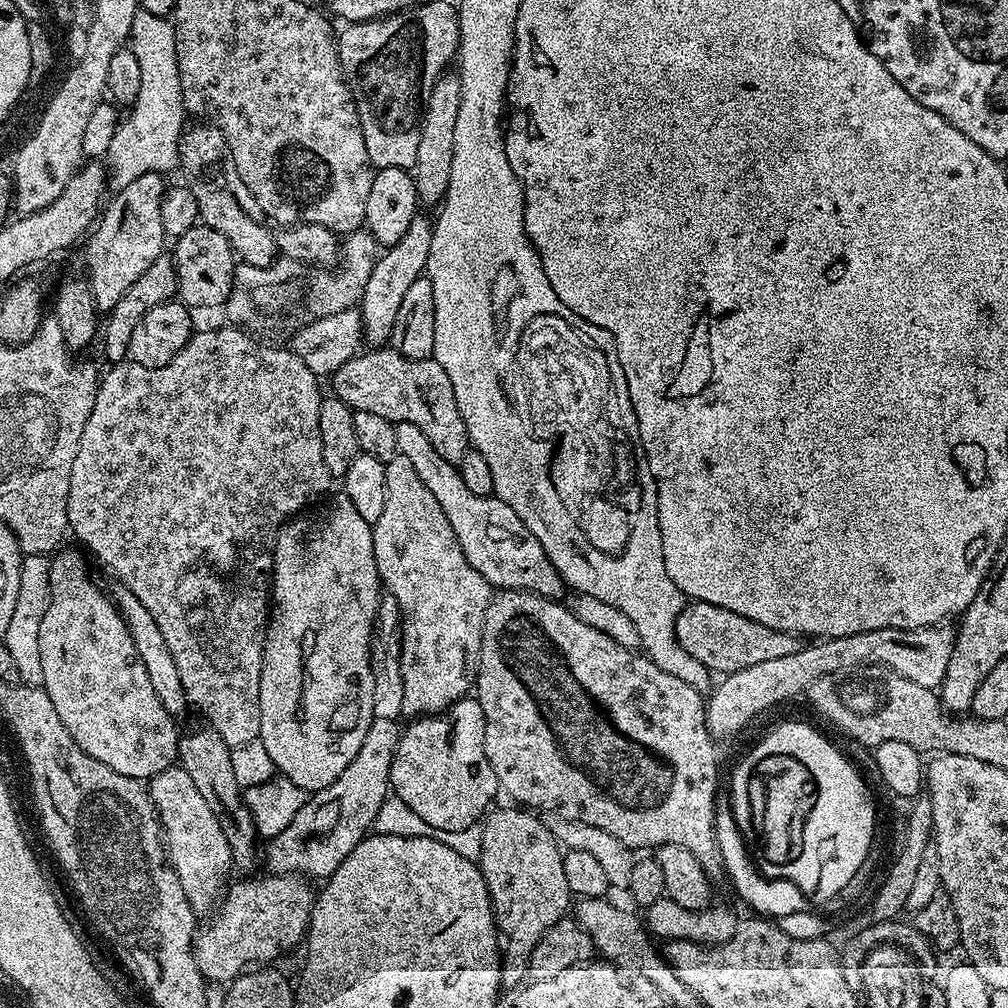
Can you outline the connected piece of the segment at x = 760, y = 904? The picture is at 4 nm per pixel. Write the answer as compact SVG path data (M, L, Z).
M720 794L716 797L716 837L718 846L722 850L724 859L724 871L727 879L732 879L734 887L740 891L740 896L753 908L753 913L764 918L777 918L782 915L798 914L813 905L813 898L806 894L803 888L799 888L790 878L774 878L774 874L768 873L760 860L755 860L750 851L750 838L740 832L736 825L736 815L731 799L727 795Z

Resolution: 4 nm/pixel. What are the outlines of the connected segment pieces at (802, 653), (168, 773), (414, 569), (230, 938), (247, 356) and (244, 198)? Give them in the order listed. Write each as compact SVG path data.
M933 626L919 630L883 628L809 643L812 645L809 648L808 645L801 646L798 654L786 654L786 658L757 662L754 666L746 666L746 670L727 673L721 679L724 681L717 688L715 685L707 697L708 730L716 738L732 736L739 728L746 727L759 712L764 712L783 700L794 699L799 692L807 693L818 678L835 677L849 670L868 670L871 669L868 668L871 664L880 664L876 666L896 672L918 686L939 689L946 676L946 666L950 666L950 654L955 641L951 627L948 629L948 626Z
M179 766L162 770L152 777L147 781L146 791L156 808L167 861L176 872L190 908L211 909L221 899L229 883L228 871L233 871L234 868L230 846L226 842L220 820L214 810L206 806L206 798L198 794L190 774L186 774L186 770Z
M397 454L385 463L386 506L382 506L382 518L372 525L374 558L383 587L396 599L396 608L404 615L400 624L400 655L403 697L402 713L408 718L419 718L447 713L451 704L469 695L474 684L474 669L480 662L480 635L484 625L484 611L492 599L493 589L466 562L446 514L442 514L442 500L428 489L426 481L412 464L404 464L403 455Z
M264 874L261 880L252 880L256 878L240 879L244 880L238 881L236 885L233 883L223 893L218 907L211 913L211 915L213 914L212 921L197 936L196 933L194 936L194 944L196 940L194 953L198 970L204 976L205 981L217 980L221 986L227 985L253 966L271 965L276 962L272 960L278 959L287 948L294 947L299 940L301 943L308 931L308 919L312 916L314 888L312 892L311 886L308 885L311 883L307 879L301 878L299 875L271 874Z
M227 326L228 328L212 328L209 332L193 331L192 337L186 342L186 346L182 346L182 350L178 350L178 354L166 366L162 366L161 370L166 370L166 384L164 388L160 388L158 392L162 402L164 402L164 416L158 416L152 426L152 434L140 438L140 442L134 444L142 444L142 446L132 446L130 448L122 446L120 448L120 362L113 363L108 368L108 373L99 377L96 386L96 397L94 398L94 410L90 410L90 418L86 422L86 430L82 430L82 442L78 446L78 454L74 458L74 466L70 474L70 494L68 495L68 526L71 535L76 535L110 571L117 577L119 583L124 584L134 592L135 597L158 624L158 629L162 632L162 637L166 640L167 646L170 648L170 654L173 655L174 662L177 663L178 674L181 675L182 686L185 694L188 697L188 703L194 709L197 708L202 715L205 716L207 727L213 728L218 734L222 734L222 742L226 742L228 747L233 749L238 746L243 746L246 742L259 737L260 734L260 679L262 678L262 658L264 657L264 633L268 630L268 618L270 615L270 573L272 570L272 550L276 546L276 535L279 534L281 526L287 524L308 504L308 499L315 494L319 488L324 488L330 481L330 473L326 470L326 466L322 462L322 438L320 437L320 401L322 393L320 393L321 381L317 375L312 373L307 368L302 358L295 353L284 348L271 348L268 344L259 344L259 339L253 338L247 331L241 330L236 326Z
M196 122L180 133L179 171L184 171L183 183L198 202L200 220L226 238L233 252L250 266L270 266L277 259L276 237L268 229L264 212L250 194L246 182L234 166L234 158L226 138L211 123Z

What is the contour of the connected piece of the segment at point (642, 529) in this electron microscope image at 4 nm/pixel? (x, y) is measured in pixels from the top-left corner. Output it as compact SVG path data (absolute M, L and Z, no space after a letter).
M448 188L438 211L440 213L434 216L432 225L426 269L430 286L434 286L434 350L431 359L446 370L446 378L450 378L450 386L454 386L454 402L458 402L458 414L462 414L468 443L475 452L482 454L482 458L486 458L490 474L494 477L494 495L506 502L506 506L510 506L510 510L522 518L526 530L540 540L550 562L569 589L577 588L577 593L610 602L610 606L618 606L618 610L622 610L622 614L634 622L640 648L654 662L654 666L658 666L658 670L666 670L666 674L682 678L686 686L695 688L701 694L707 693L710 688L708 668L690 658L690 654L686 654L686 650L682 650L676 641L676 619L685 606L686 597L666 574L662 530L658 526L658 490L654 474L650 474L650 462L642 458L638 466L641 502L631 521L628 545L619 555L606 554L590 544L569 501L562 495L561 489L560 492L556 489L552 481L551 446L532 433L526 417L512 413L512 379L518 376L519 355L542 356L542 368L548 380L548 376L554 378L566 372L566 362L570 362L570 356L590 335L589 325L572 318L564 320L566 312L563 307L556 306L553 312L544 312L540 305L540 284L542 288L545 283L544 271L542 258L524 229L524 196L468 196L468 188Z

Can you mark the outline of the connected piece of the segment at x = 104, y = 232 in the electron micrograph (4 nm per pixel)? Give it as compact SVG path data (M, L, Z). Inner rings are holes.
M158 172L142 174L142 178L134 178L134 182L130 182L130 186L115 193L111 197L112 201L110 199L107 201L98 223L91 229L90 235L87 237L88 245L84 248L84 264L88 267L86 279L96 307L101 313L107 314L114 306L118 306L122 294L126 294L126 290L130 290L130 286L134 286L134 282L138 282L138 278L142 278L143 272L150 270L150 262L154 262L154 258L158 258L165 251L166 237L160 209L160 199L163 198L166 191L164 180L165 177Z

